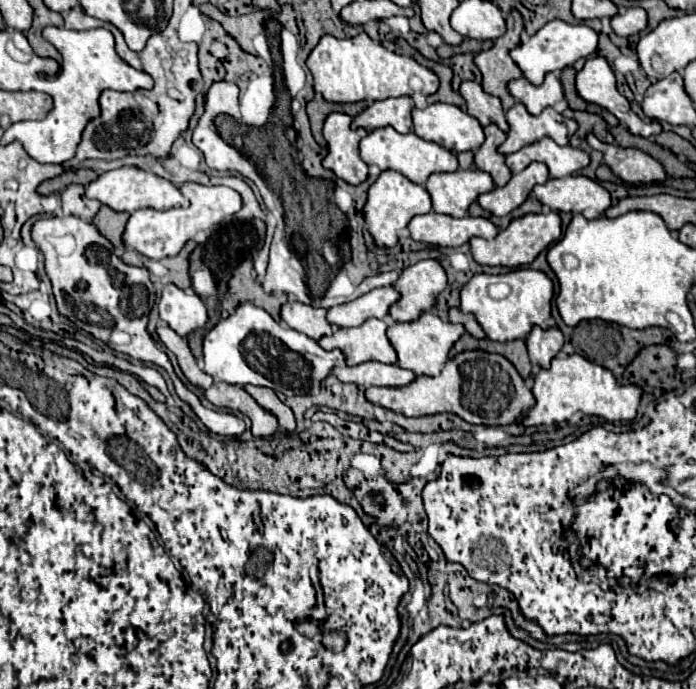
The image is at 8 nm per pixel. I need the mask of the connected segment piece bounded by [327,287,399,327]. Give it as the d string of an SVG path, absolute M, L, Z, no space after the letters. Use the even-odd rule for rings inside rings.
M393 287L373 289L355 301L331 307L327 311L327 321L337 327L357 327L369 317L383 319L395 301L399 301L399 293Z

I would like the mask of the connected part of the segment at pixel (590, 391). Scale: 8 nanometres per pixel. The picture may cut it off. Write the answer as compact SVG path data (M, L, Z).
M581 355L553 357L549 369L539 369L533 377L535 405L527 411L523 425L549 425L571 419L573 413L583 411L587 415L597 415L607 421L633 419L639 407L641 389L635 385L619 385L613 373L601 365L593 365Z

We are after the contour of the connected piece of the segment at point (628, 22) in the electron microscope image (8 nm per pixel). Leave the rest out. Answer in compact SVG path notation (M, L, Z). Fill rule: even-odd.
M631 7L621 15L615 15L611 19L611 27L617 35L629 37L635 33L641 33L647 27L647 13L641 7Z

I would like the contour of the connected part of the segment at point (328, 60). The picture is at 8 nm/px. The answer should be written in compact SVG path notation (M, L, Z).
M367 33L349 37L349 39L337 39L333 35L323 35L315 49L307 57L307 67L313 75L313 89L315 93L323 95L325 101L331 103L355 103L365 101L371 104L387 97L401 97L401 95L413 95L413 89L409 87L409 77L417 75L425 83L425 95L431 95L439 89L439 77L421 67L415 59L397 55L387 51L383 45L369 39Z

